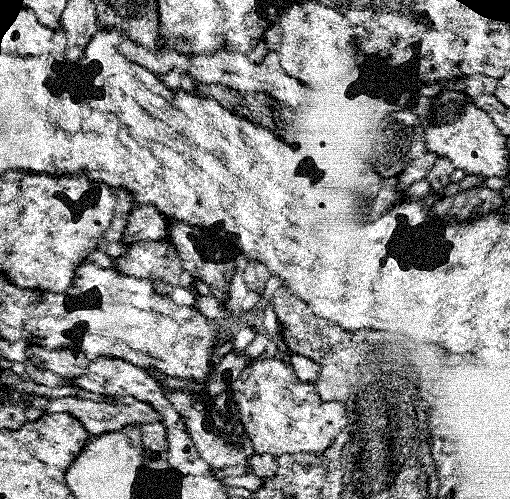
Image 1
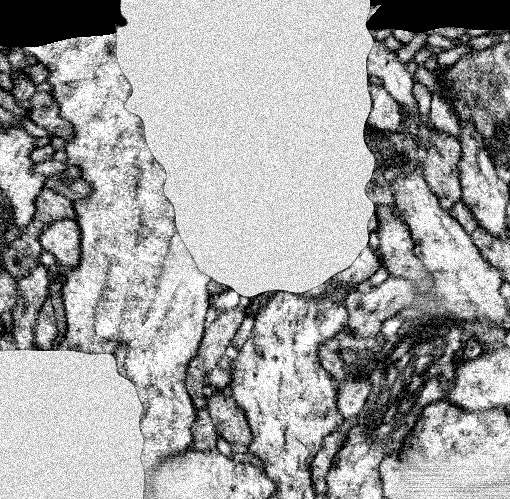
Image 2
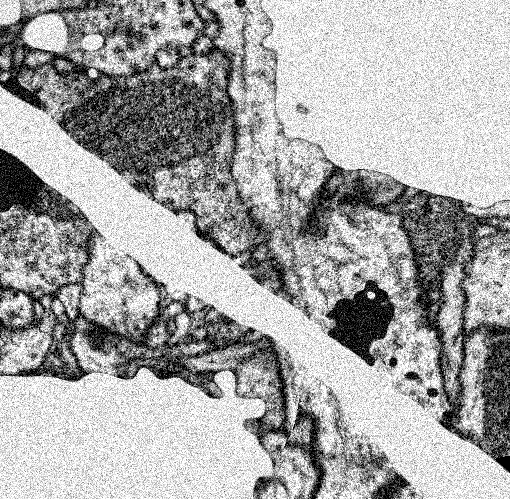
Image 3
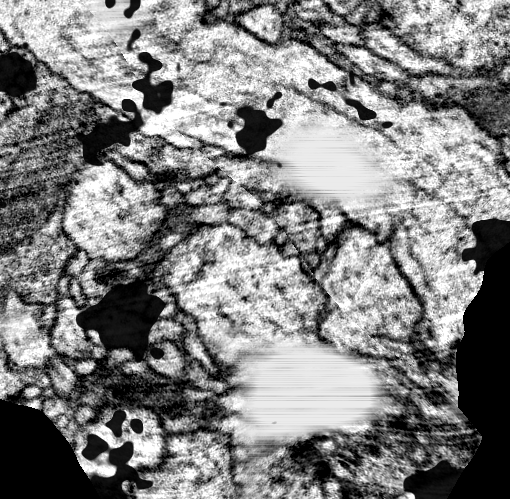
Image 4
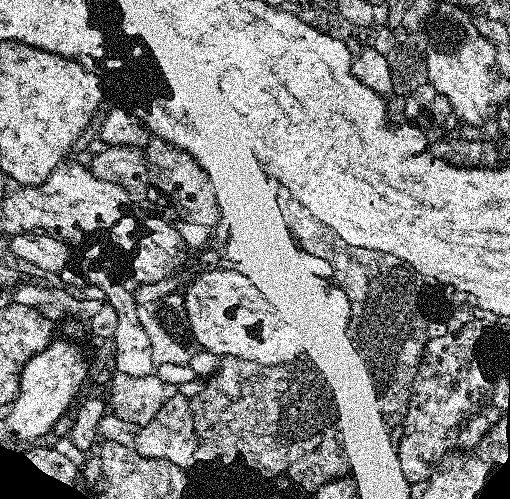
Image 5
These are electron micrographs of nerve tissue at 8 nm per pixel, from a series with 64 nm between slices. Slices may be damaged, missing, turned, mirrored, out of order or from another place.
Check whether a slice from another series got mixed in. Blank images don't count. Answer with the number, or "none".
none

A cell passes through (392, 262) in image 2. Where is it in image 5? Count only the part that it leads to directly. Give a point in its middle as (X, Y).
(138, 400)

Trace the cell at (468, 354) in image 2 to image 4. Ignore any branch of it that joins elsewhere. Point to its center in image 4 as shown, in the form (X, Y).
(83, 415)

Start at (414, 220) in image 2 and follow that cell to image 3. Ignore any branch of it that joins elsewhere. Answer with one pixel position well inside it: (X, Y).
(14, 308)

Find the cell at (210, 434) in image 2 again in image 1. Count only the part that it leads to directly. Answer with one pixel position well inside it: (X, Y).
(145, 221)

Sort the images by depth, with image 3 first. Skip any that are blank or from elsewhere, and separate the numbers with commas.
3, 1, 5, 4, 2

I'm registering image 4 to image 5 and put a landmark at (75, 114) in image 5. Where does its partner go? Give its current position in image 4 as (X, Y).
(350, 263)

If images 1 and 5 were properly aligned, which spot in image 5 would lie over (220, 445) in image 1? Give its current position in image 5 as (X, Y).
(161, 335)

